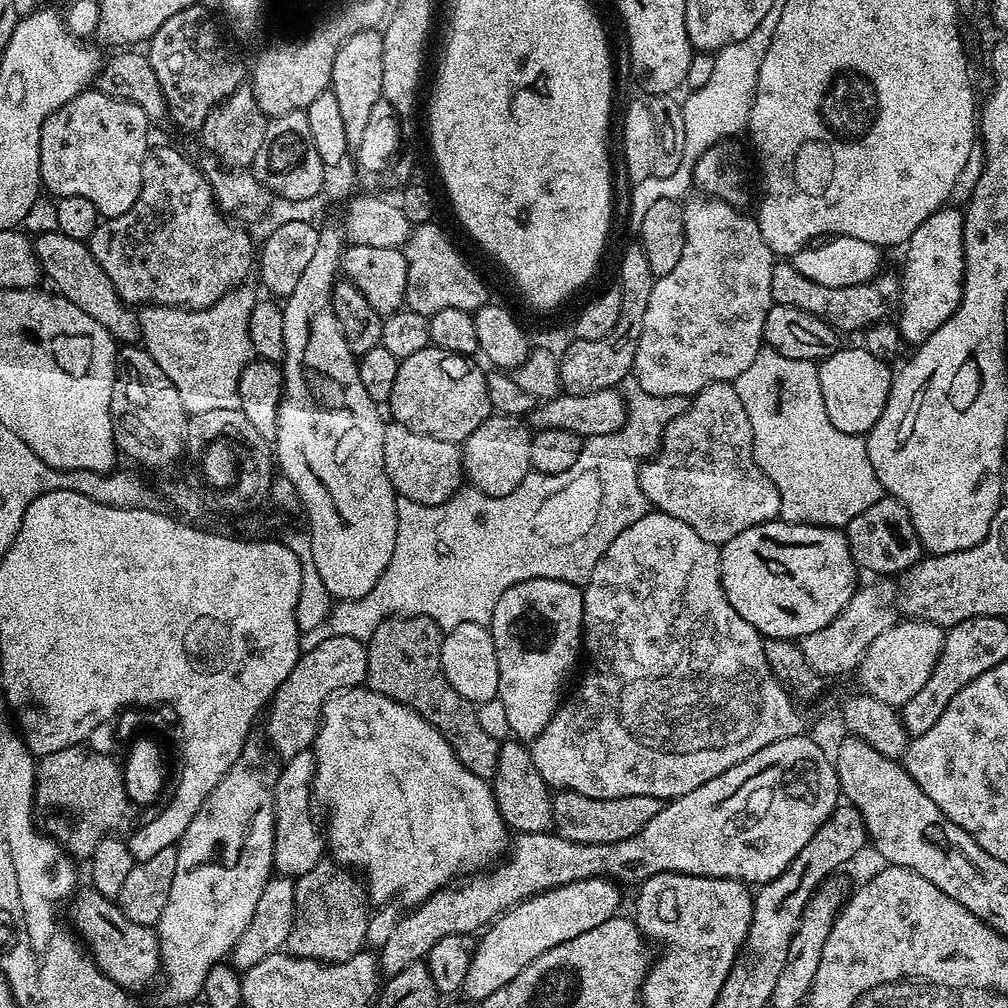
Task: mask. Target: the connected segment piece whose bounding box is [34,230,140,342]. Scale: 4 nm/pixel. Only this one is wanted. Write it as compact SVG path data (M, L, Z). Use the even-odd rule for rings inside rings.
M60 231L42 233L34 240L36 256L42 262L43 271L53 280L55 291L65 296L70 302L74 302L94 322L98 322L112 335L117 342L135 341L135 336L140 332L140 320L135 316L133 309L121 300L120 295L114 290L110 278L98 266L98 262L92 256L92 249L83 240L75 240Z

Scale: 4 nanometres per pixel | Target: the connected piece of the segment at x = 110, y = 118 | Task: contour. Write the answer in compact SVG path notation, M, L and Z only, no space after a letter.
M82 90L73 100L51 112L40 128L40 178L53 197L82 196L90 198L101 217L122 216L138 198L142 182L142 162L150 151L150 121L133 100L111 100L104 92Z

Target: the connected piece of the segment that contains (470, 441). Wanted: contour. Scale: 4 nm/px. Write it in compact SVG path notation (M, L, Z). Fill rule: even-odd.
M489 414L482 422L482 426L478 426L478 430L474 430L474 434L470 434L462 442L462 459L467 483L472 483L471 487L482 496L505 496L510 494L510 490L518 487L522 478L528 476L532 467L530 462L530 442L532 438L533 433L523 419L503 414Z

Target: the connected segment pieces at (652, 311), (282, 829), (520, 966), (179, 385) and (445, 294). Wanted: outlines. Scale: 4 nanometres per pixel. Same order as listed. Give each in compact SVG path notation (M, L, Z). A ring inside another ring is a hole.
M702 198L706 200L696 200L692 205L684 208L684 245L682 246L682 258L678 258L674 270L665 276L657 276L652 281L650 290L650 302L646 302L646 314L644 315L644 325L640 331L640 338L636 341L636 362L634 365L634 376L639 387L655 396L682 396L691 397L693 394L702 391L707 384L719 384L721 382L735 381L754 362L754 358L760 355L764 344L764 327L766 326L766 316L773 306L772 298L772 265L774 254L770 250L768 243L762 238L759 223L748 216L743 216L720 198Z
M311 751L298 754L293 760L287 761L283 765L284 769L279 769L278 775L274 780L272 793L274 794L274 818L276 819L276 827L272 830L272 862L275 871L284 878L298 878L302 874L306 874L310 870L314 870L314 866L318 866L318 862L325 859L326 856L326 832L316 821L316 816L312 813L312 804L314 805L314 756Z
M608 878L572 880L568 884L560 885L559 888L541 891L535 897L537 900L526 898L521 902L513 903L511 905L513 908L501 920L494 921L492 929L484 937L479 937L476 952L472 955L470 970L466 974L466 982L462 989L463 995L468 995L476 1002L483 1002L486 998L490 998L490 994L494 994L502 986L506 986L506 982L514 979L519 972L526 970L526 966L530 966L530 962L534 962L534 958L546 954L546 950L550 950L570 938L578 938L578 934L582 934L586 930L594 930L594 926L602 926L602 922L612 919L617 915L619 908L616 907L620 904L620 892L615 887L619 888Z
M244 292L238 293L237 296L232 295L225 294L215 303L199 310L177 310L172 306L163 309L164 324L168 327L168 340L172 343L173 354L176 355L174 360L167 361L166 371L180 396L180 401L184 403L185 412L189 414L206 410L230 410L240 406L238 382L252 352L252 343L248 337L250 299L248 300Z
M436 222L415 225L408 243L402 249L408 259L407 303L425 314L446 308L475 313L489 299L488 292L476 277L475 270L460 257L459 250L448 241L447 234L438 225Z

